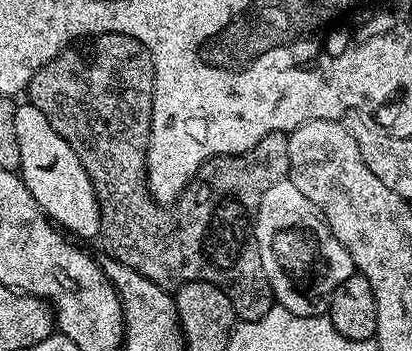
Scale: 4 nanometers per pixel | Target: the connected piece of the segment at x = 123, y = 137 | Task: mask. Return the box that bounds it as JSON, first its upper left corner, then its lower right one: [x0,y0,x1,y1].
[26,34,288,321]

